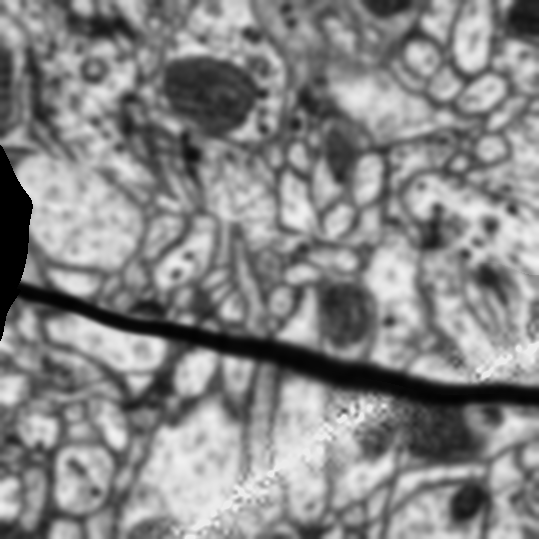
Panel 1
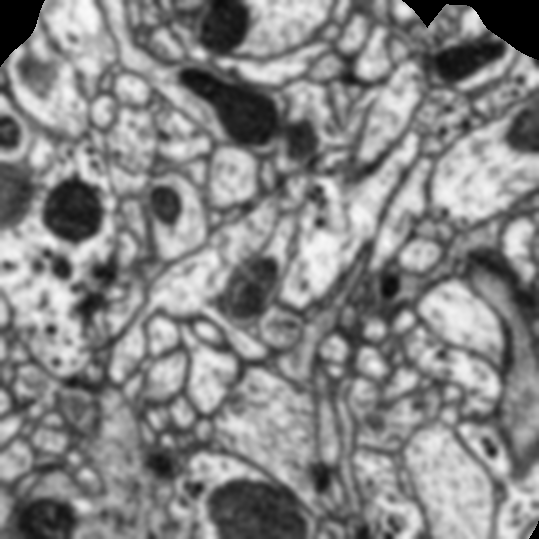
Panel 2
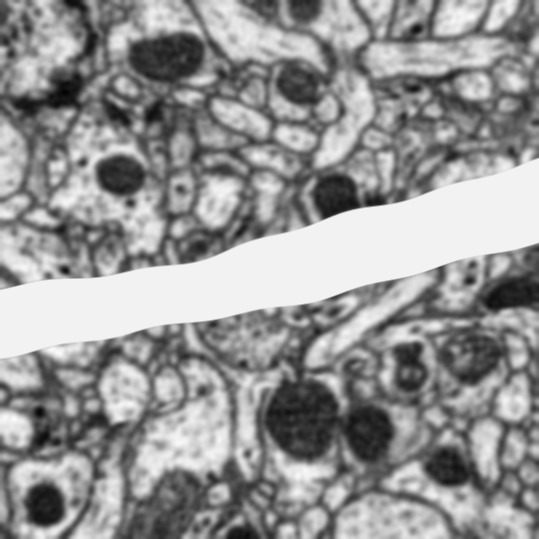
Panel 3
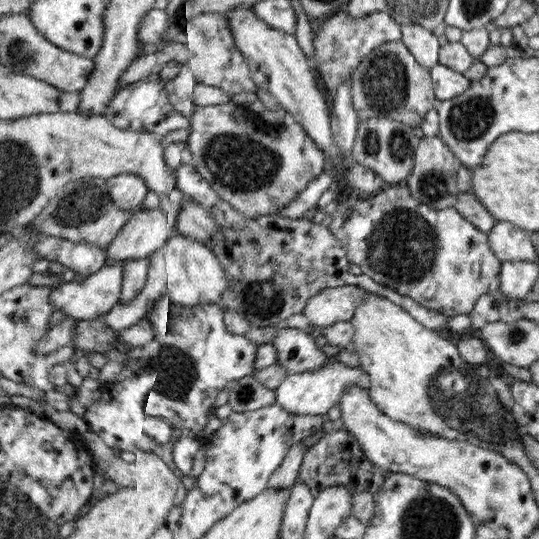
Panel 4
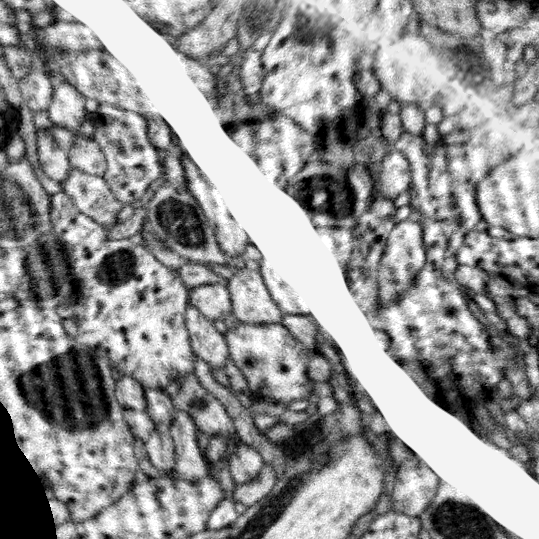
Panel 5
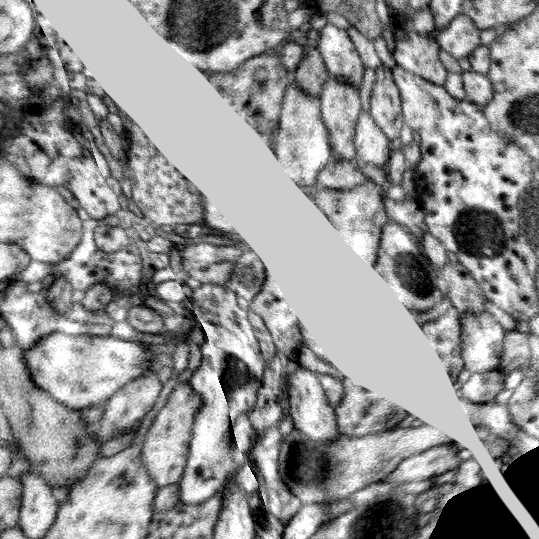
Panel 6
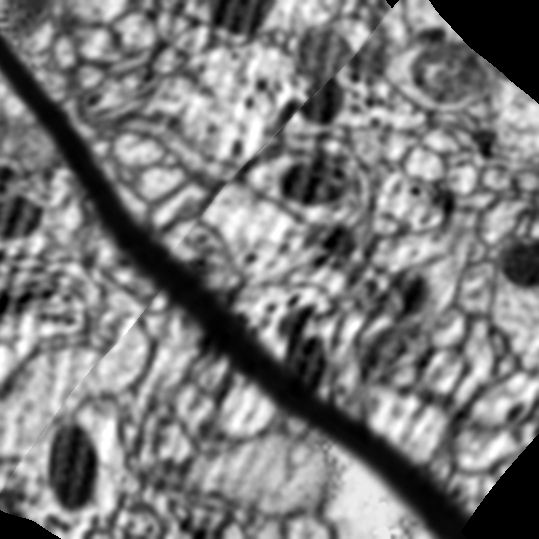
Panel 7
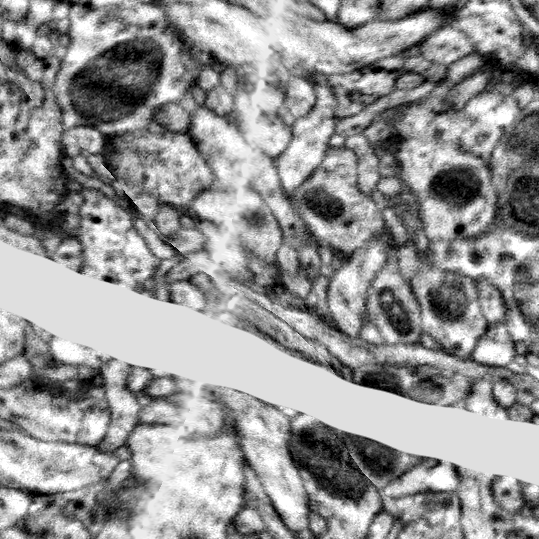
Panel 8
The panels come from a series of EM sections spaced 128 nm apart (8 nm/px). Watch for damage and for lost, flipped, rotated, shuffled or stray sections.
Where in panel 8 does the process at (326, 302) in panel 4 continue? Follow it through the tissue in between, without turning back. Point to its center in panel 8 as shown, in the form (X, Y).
(265, 427)

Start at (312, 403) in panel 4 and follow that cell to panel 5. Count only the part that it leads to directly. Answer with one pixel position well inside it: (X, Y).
(390, 15)

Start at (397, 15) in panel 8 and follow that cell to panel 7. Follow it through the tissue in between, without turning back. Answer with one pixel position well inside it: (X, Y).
(135, 28)

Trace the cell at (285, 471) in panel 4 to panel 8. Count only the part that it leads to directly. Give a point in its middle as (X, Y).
(127, 408)

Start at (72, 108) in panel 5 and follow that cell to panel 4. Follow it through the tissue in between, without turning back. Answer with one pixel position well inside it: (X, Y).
(424, 46)

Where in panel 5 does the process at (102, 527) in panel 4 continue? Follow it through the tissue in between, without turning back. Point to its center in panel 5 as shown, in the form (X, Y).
(533, 201)

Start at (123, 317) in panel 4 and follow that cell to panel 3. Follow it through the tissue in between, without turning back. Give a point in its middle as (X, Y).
(269, 156)

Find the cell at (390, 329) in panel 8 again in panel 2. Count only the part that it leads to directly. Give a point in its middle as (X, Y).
(175, 203)

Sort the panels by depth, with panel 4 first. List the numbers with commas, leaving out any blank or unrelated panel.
4, 3, 8, 1, 2, 6, 7, 5

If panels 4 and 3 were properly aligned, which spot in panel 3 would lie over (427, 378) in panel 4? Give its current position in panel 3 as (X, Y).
(184, 461)

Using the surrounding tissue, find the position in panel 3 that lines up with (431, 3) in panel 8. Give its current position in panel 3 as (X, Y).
(466, 38)

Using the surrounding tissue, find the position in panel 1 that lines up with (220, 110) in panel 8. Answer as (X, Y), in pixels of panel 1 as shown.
(296, 154)

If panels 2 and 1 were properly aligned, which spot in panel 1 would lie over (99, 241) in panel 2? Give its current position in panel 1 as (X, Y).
(514, 318)

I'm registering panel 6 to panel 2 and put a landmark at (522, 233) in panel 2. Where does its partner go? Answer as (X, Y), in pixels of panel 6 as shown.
(29, 498)

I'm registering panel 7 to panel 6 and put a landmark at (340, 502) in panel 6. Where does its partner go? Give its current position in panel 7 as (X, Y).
(474, 268)

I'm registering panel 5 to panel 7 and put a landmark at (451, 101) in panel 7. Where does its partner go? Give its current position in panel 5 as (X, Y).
(21, 193)

